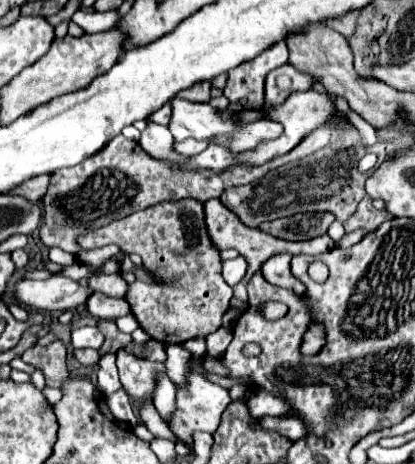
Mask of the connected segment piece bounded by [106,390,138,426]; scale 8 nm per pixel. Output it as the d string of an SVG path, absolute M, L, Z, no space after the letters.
M118 390L118 392L110 394L110 396L106 396L106 404L108 404L110 412L112 412L118 420L122 420L122 422L126 422L126 424L130 424L130 426L138 424L138 418L134 416L134 410L132 410L130 396L126 396L124 390Z

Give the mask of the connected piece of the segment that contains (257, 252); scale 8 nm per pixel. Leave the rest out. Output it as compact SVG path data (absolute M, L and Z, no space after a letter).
M218 198L214 200L208 200L204 204L204 214L206 214L206 228L208 228L208 234L210 234L210 240L214 242L214 248L222 250L222 248L234 248L240 252L240 256L246 258L248 262L248 270L244 278L233 287L233 297L230 301L230 307L243 309L248 304L247 284L249 280L258 272L260 264L268 258L272 258L274 254L282 254L282 252L288 252L292 256L298 256L298 254L322 254L330 248L334 248L334 240L324 234L324 236L318 236L314 240L302 240L302 242L290 242L290 240L282 240L282 238L276 238L276 236L270 236L262 230L256 230L256 228L248 228L244 226L234 214L230 214L230 210L226 206L222 206L222 202Z

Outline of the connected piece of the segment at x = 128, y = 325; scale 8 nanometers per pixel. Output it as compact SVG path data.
M132 314L120 317L115 320L117 327L123 333L131 334L136 328L139 327L138 322Z

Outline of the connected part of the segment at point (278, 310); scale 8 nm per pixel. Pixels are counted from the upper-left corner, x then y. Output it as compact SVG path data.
M266 302L262 308L260 308L260 314L266 318L266 320L278 320L282 316L286 316L286 304L280 304L280 302Z

